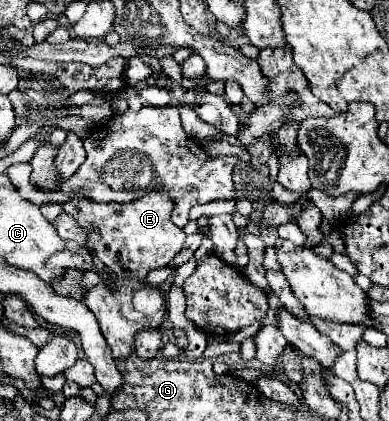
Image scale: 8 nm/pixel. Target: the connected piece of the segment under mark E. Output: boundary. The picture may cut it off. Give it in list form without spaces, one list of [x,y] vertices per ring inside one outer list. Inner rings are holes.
[[[152,192],[144,198],[132,200],[128,204],[102,204],[92,202],[88,198],[74,198],[64,204],[64,212],[74,216],[82,228],[98,226],[102,240],[96,244],[96,256],[104,262],[110,274],[128,278],[128,280],[144,280],[148,272],[162,268],[172,262],[172,258],[184,248],[186,234],[182,228],[170,222],[172,200],[164,196],[164,192]]]

